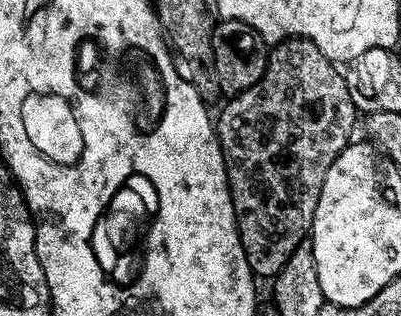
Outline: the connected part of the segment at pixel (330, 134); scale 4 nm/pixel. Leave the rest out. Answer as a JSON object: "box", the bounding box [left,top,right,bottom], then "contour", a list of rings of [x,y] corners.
{"box":[217,39,357,278],"contour":[[[284,39],[283,42],[276,43],[270,48],[267,57],[267,68],[261,77],[261,81],[257,81],[257,85],[253,85],[249,89],[240,91],[238,95],[230,96],[226,100],[228,103],[224,105],[219,119],[217,115],[217,134],[219,144],[223,150],[223,160],[227,170],[227,184],[231,190],[231,200],[237,217],[239,236],[241,237],[242,247],[245,249],[251,272],[258,278],[275,278],[284,267],[285,261],[292,255],[293,250],[300,244],[300,241],[310,236],[317,201],[321,197],[321,185],[325,185],[325,173],[329,173],[329,165],[333,165],[335,158],[346,149],[348,143],[352,142],[351,130],[355,127],[357,112],[353,101],[349,97],[346,78],[340,72],[338,75],[335,71],[338,71],[336,64],[327,59],[325,53],[321,53],[321,49],[317,49],[317,45],[313,45],[308,39]]]}

